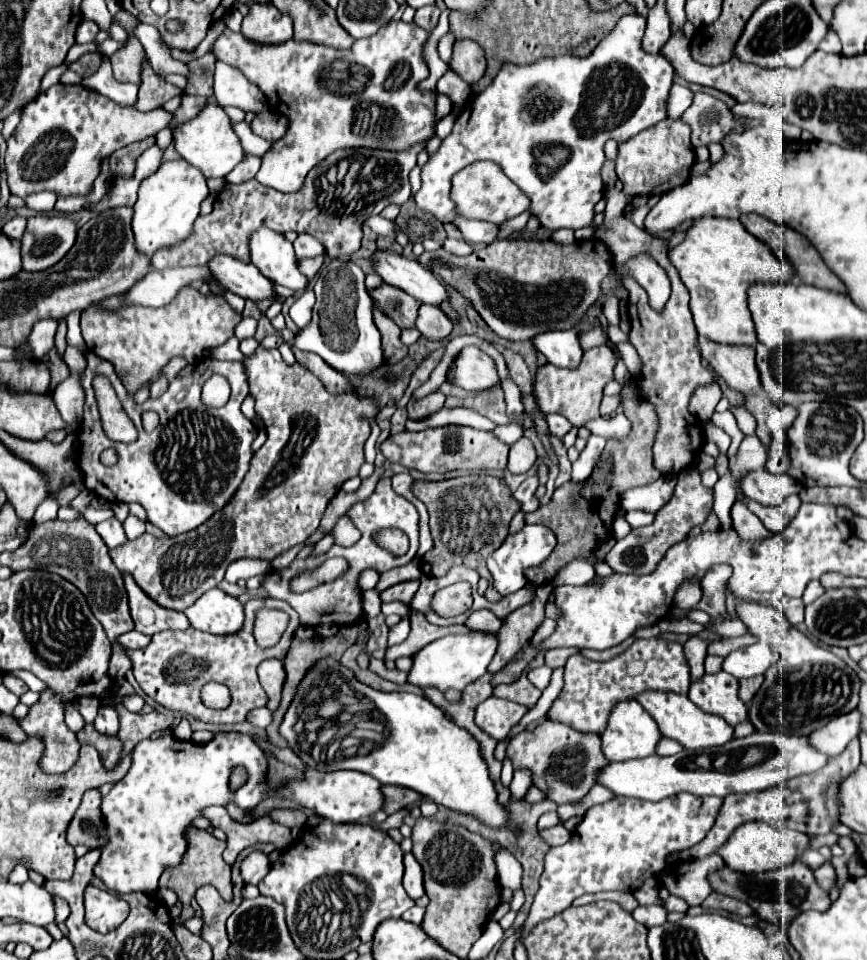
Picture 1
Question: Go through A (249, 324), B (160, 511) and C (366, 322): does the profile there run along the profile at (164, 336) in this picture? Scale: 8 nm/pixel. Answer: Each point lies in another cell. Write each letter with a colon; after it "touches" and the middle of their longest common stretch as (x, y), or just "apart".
A: touches (236, 326)
B: touches (113, 368)
C: apart

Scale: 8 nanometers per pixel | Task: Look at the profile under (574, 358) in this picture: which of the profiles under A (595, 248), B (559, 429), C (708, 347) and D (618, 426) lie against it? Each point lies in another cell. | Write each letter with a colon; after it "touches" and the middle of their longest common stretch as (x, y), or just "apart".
A: touches (551, 331)
B: apart
C: apart
D: apart

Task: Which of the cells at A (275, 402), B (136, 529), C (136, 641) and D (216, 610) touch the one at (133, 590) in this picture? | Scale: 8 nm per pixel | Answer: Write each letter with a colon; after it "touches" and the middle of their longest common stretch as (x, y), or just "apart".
A: touches (148, 595)
B: apart
C: touches (142, 633)
D: touches (188, 619)

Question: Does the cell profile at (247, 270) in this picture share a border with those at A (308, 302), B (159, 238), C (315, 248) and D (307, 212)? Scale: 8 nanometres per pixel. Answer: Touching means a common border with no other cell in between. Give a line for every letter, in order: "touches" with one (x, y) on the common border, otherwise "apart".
A: apart
B: apart
C: apart
D: touches (229, 256)

